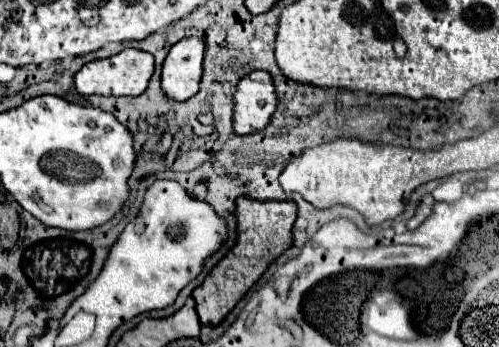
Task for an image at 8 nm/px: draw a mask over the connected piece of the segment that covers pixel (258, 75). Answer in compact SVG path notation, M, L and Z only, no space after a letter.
M255 71L243 77L235 93L235 133L251 135L263 131L279 105L273 79L267 71Z

